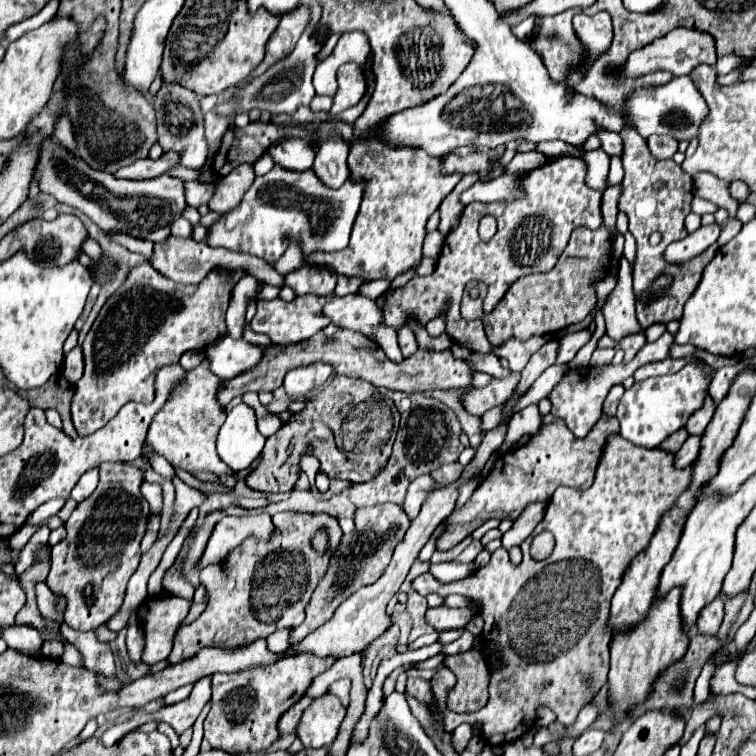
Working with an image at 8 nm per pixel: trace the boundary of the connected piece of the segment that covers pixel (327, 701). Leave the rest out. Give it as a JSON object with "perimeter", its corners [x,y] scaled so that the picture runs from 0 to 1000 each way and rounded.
{"perimeter":[[[429,918],[418,923],[410,937],[402,939],[397,958],[392,963],[392,974],[399,979],[405,989],[426,989],[439,984],[444,968],[458,947],[458,937],[450,923],[442,918]]]}

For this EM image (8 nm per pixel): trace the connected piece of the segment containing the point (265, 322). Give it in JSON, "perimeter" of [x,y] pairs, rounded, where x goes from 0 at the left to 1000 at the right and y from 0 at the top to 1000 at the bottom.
{"perimeter":[[[415,389],[392,392],[386,399],[376,399],[373,394],[341,397],[339,418],[336,418],[331,434],[339,442],[352,442],[362,455],[392,455],[392,452],[407,450],[410,444],[415,444],[418,439],[423,439],[426,434],[431,434],[437,429],[437,423],[426,415],[426,405],[431,399],[434,399],[434,394],[415,392]]]}

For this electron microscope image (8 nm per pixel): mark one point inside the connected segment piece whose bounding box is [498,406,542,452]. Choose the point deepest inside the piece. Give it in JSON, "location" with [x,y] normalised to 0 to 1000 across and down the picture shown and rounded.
{"location":[697,557]}

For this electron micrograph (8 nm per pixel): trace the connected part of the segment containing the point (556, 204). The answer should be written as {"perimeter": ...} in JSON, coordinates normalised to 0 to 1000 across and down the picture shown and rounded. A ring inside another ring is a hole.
{"perimeter":[[[754,206],[754,209],[743,209],[738,217],[720,217],[698,228],[698,233],[690,241],[696,254],[690,262],[683,262],[677,267],[619,270],[611,280],[606,302],[601,302],[601,312],[595,307],[587,317],[577,357],[569,365],[550,362],[537,378],[513,384],[511,399],[505,405],[511,431],[526,437],[542,421],[548,421],[556,431],[563,431],[563,426],[582,413],[582,405],[590,399],[590,394],[595,394],[598,402],[590,415],[590,442],[601,452],[616,455],[624,466],[638,466],[638,468],[648,466],[648,468],[656,468],[659,474],[669,474],[672,487],[677,492],[688,492],[712,460],[730,446],[722,442],[694,451],[677,447],[676,456],[653,460],[643,447],[638,423],[614,423],[608,418],[611,384],[619,370],[643,373],[646,392],[640,394],[640,413],[648,413],[685,368],[706,360],[730,357],[738,339],[751,325],[751,317],[759,302],[780,299],[780,304],[788,304],[796,296],[794,257],[791,251],[780,251],[772,243],[772,235],[775,235],[772,214],[762,206]],[[643,283],[651,283],[659,294],[659,307],[646,320],[635,317],[632,304],[627,304],[632,302],[632,291]]]}

